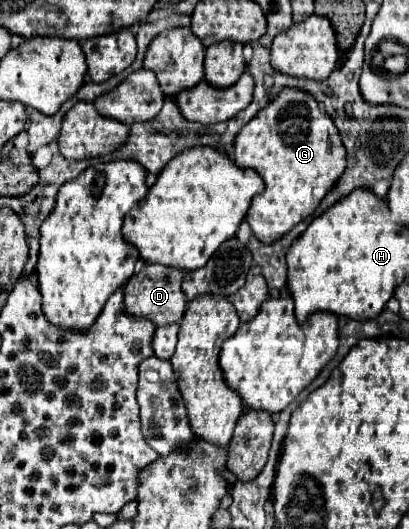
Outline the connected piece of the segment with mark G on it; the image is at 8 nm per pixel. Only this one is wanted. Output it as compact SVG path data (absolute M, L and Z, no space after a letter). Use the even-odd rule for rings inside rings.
M291 87L281 89L275 101L269 101L249 123L243 125L243 129L235 137L235 163L243 169L245 167L255 169L265 181L265 193L253 197L247 221L253 233L259 237L259 241L271 243L317 209L319 201L341 177L347 163L347 151L335 123L331 121L331 117L327 117L319 101L315 101L311 93Z

